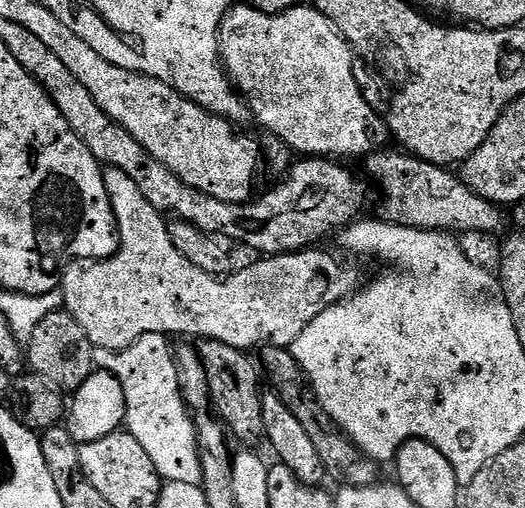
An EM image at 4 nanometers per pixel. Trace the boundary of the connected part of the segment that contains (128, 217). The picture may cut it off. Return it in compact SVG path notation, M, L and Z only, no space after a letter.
M104 168L103 178L119 228L119 249L104 261L74 261L63 273L61 282L66 312L81 323L81 331L89 335L96 349L120 353L122 349L133 347L137 339L154 333L188 333L194 339L229 343L229 347L244 351L254 350L254 345L286 349L299 339L313 319L326 313L330 305L347 300L360 288L358 271L349 262L331 253L322 253L319 247L300 249L298 253L267 255L255 259L240 273L235 271L222 279L209 275L201 271L201 267L193 267L193 263L173 247L164 214L141 195L141 187L137 187L125 171Z

